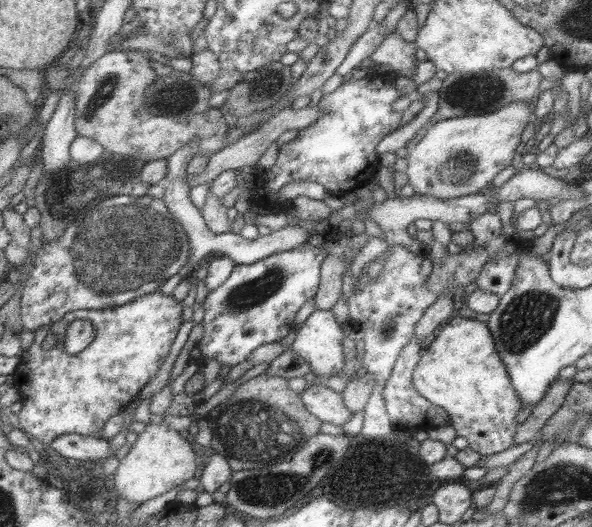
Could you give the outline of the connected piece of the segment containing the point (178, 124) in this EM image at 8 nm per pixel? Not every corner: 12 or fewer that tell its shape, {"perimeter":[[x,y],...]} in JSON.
{"perimeter":[[114,51],[79,77],[46,65],[50,92],[74,91],[76,135],[149,162],[191,140],[226,145],[218,109],[156,116],[145,52]]}

